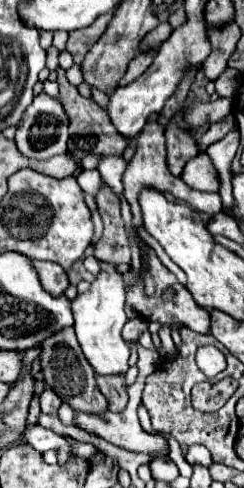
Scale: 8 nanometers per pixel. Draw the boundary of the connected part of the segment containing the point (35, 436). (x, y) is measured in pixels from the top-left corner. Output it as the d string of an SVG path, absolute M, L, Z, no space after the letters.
M32 426L24 430L24 440L38 452L46 452L46 450L54 450L58 454L58 464L68 464L72 458L76 458L76 454L72 452L70 442L66 440L66 436L56 434L54 430L42 428L42 426Z

